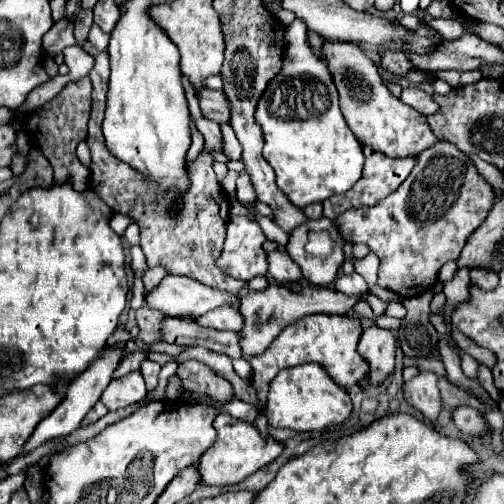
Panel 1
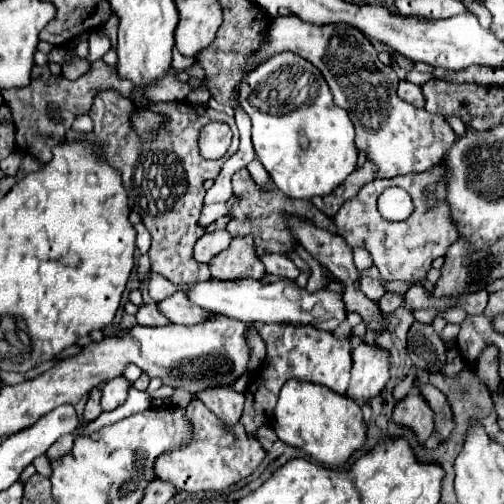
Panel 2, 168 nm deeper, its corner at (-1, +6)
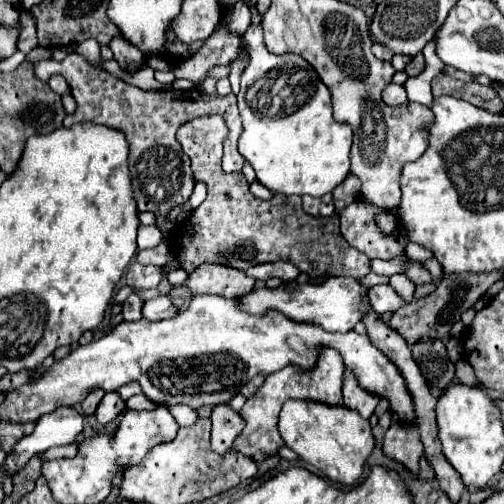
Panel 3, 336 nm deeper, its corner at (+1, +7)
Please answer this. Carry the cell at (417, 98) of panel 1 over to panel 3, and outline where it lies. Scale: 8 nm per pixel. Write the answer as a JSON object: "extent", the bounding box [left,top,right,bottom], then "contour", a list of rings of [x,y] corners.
{"extent":[381,83,407,105],"contour":[[[391,83],[383,89],[383,95],[381,99],[387,103],[387,105],[405,105],[407,103],[407,93],[403,89],[403,85],[397,85],[397,83]]]}

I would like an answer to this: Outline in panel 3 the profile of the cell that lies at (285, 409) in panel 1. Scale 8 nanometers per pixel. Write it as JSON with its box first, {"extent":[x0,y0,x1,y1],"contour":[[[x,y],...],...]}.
{"extent":[279,399,375,485],"contour":[[[289,399],[279,413],[279,435],[303,461],[329,475],[333,481],[353,485],[361,477],[363,465],[375,447],[371,425],[357,411],[343,405],[323,405],[319,401]]]}

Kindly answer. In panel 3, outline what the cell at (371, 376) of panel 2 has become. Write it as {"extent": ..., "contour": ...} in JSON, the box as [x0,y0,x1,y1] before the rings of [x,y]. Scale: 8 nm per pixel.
{"extent":[343,371,379,419],"contour":[[[353,371],[345,373],[345,379],[343,379],[343,405],[349,407],[349,409],[355,409],[357,413],[361,413],[361,417],[369,419],[369,415],[375,411],[379,403],[379,397],[365,391],[357,377],[353,375]]]}

